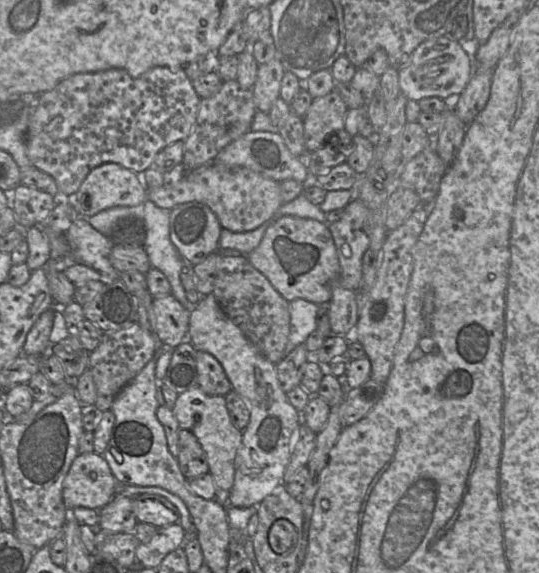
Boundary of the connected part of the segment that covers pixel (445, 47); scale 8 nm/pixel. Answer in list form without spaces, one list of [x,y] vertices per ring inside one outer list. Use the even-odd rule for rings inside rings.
[[[446,35],[421,43],[398,74],[401,93],[408,99],[419,101],[426,97],[439,97],[445,100],[453,94],[461,94],[465,89],[471,78],[471,64],[459,41]]]

